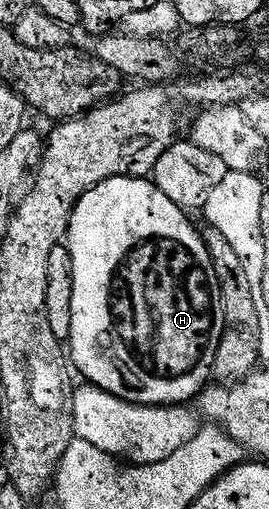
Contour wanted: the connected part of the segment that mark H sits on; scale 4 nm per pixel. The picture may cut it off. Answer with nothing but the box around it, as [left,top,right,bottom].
[67,175,225,405]

